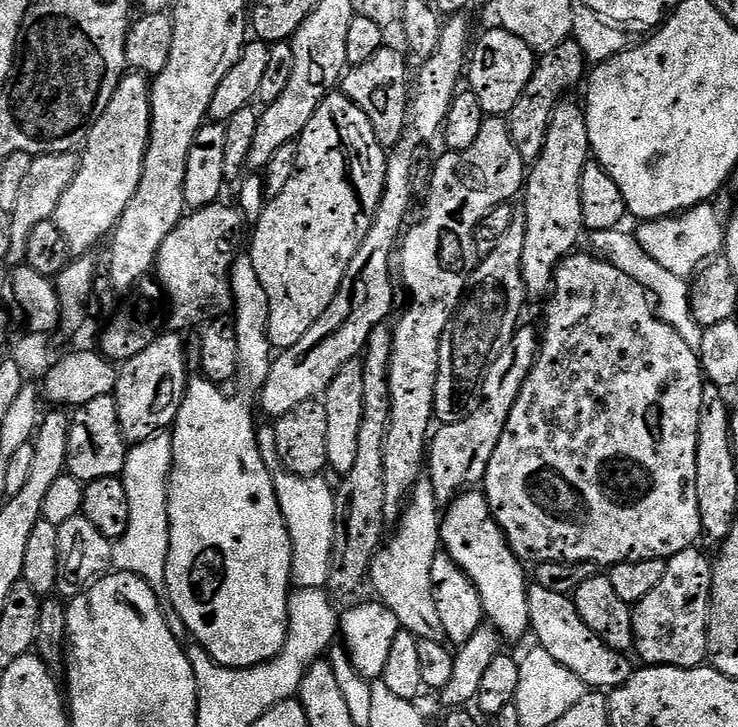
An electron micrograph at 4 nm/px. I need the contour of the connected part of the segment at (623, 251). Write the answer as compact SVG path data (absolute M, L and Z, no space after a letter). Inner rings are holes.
M613 230L591 233L590 239L592 239L593 246L597 248L595 251L609 264L616 264L618 270L622 270L622 274L630 274L630 278L634 278L634 282L642 285L645 292L654 301L654 308L660 319L665 320L674 330L678 330L678 334L682 334L686 346L700 349L704 329L701 328L692 313L689 281L683 277L674 276L663 266L660 266L658 262L654 262L654 259L650 258L650 255L646 254L646 251L636 241L635 235L631 231L624 231Z

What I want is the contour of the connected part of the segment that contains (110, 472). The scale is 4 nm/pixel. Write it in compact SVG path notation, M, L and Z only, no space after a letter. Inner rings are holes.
M115 395L94 398L94 402L86 402L71 413L66 438L67 475L81 482L111 476L123 477L129 447L118 420Z

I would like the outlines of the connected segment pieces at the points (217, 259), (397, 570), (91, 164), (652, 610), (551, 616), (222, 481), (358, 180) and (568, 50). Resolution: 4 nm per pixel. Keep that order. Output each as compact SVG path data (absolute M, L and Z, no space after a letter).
M217 202L189 211L180 224L174 226L174 230L170 234L166 234L162 246L156 254L154 276L166 297L166 308L172 311L168 320L173 324L169 324L173 329L184 330L180 328L188 328L191 324L196 323L199 325L209 315L209 313L207 314L208 307L219 298L220 287L221 290L225 287L225 277L227 277L232 261L238 252L238 248L232 245L232 240L238 239L244 229L246 232L246 223L239 207L227 208L224 202Z
M420 478L408 494L408 499L401 511L400 519L395 521L396 533L389 535L376 551L372 563L368 565L367 579L372 580L372 588L377 592L379 603L388 607L396 617L399 627L405 632L414 634L417 640L429 640L431 636L444 636L446 629L442 626L442 617L438 615L438 606L434 606L434 590L430 582L430 566L442 550L440 542L440 521L442 506L437 503L434 488L427 478Z
M135 70L129 71L118 82L114 98L106 102L106 110L102 110L98 122L88 130L88 139L78 156L80 165L74 174L74 182L66 186L66 194L62 194L58 201L54 219L73 253L91 253L91 248L103 236L104 239L111 237L126 206L130 206L130 198L134 198L138 182L142 180L151 121L149 77Z
M693 546L682 550L682 554L674 554L668 559L666 575L642 602L634 606L632 621L634 622L634 652L641 656L648 666L661 664L675 668L698 668L708 659L708 611L712 601L712 560Z
M533 583L528 590L528 601L530 602L530 632L533 637L536 635L535 643L539 647L545 648L550 654L550 658L554 658L554 662L562 662L562 666L566 666L566 670L578 674L585 689L611 690L622 686L632 677L634 664L627 660L629 657L625 653L606 646L606 642L602 642L602 638L598 638L598 634L594 634L594 630L590 630L590 626L586 626L586 622L582 622L582 618L578 618L576 602L572 596L554 594L554 590L545 590L543 586Z
M193 375L184 391L182 406L176 415L176 423L170 429L172 437L172 473L168 476L170 546L168 547L168 561L162 566L162 584L165 589L168 587L167 603L172 604L174 610L178 610L182 622L188 627L188 636L208 651L208 657L213 662L227 668L253 668L278 655L287 640L287 606L292 583L292 546L287 523L276 497L275 484L270 471L266 468L266 463L262 460L262 454L259 453L259 444L256 441L258 424L252 421L253 409L247 408L229 393L228 397L224 391L221 385L204 379L203 375Z
M333 90L329 92L327 98L318 106L318 110L314 110L314 118L310 118L310 122L306 122L306 130L302 130L300 139L296 144L296 172L286 182L282 194L271 197L265 203L260 220L251 229L253 232L250 255L255 273L258 274L258 282L262 284L262 289L266 292L268 299L268 336L273 349L283 350L294 346L294 342L298 342L298 338L302 338L302 334L306 334L306 330L310 330L312 323L324 313L326 306L330 304L334 294L340 289L340 283L346 274L346 266L350 266L350 258L354 258L358 246L362 246L362 238L366 238L372 225L378 202L382 198L387 165L386 150L378 142L378 138L374 138L374 126L370 126L370 118L366 118L366 114L362 114L362 110L358 110L358 106L354 106L354 102L350 102L350 98L344 95L343 91Z
M569 38L562 41L557 48L543 53L537 59L536 69L530 78L530 82L526 82L526 90L522 90L522 98L518 98L518 102L514 106L514 110L508 113L506 119L508 129L510 130L510 138L514 138L514 146L518 146L518 154L522 154L525 165L531 166L535 164L536 159L542 154L542 146L546 146L546 134L548 133L548 123L554 114L556 107L565 99L564 96L576 83L583 81L586 76L586 61L582 50L576 45L575 40Z

